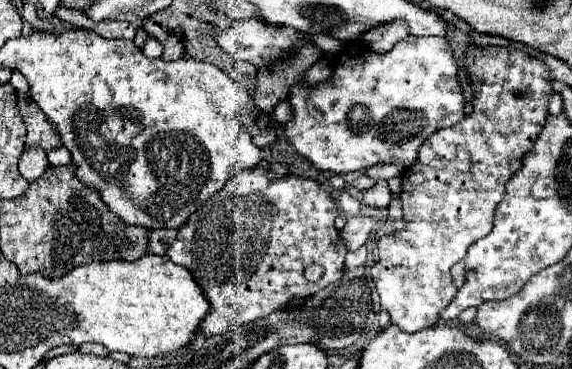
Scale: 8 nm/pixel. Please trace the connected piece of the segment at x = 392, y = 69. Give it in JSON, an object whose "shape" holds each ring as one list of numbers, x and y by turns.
{"shape":[[409,36,391,52,377,54,363,46,353,46,343,50,341,62,333,76,321,84,307,84,299,78,289,88,289,104,293,108,293,118,285,124,287,140,313,162,319,170,329,170,335,174,347,174,365,170,375,164,401,164,405,168,413,166,419,154,419,146,437,130,455,126,465,118,465,98,459,82,459,64,453,58,453,48,445,38,417,38]]}

